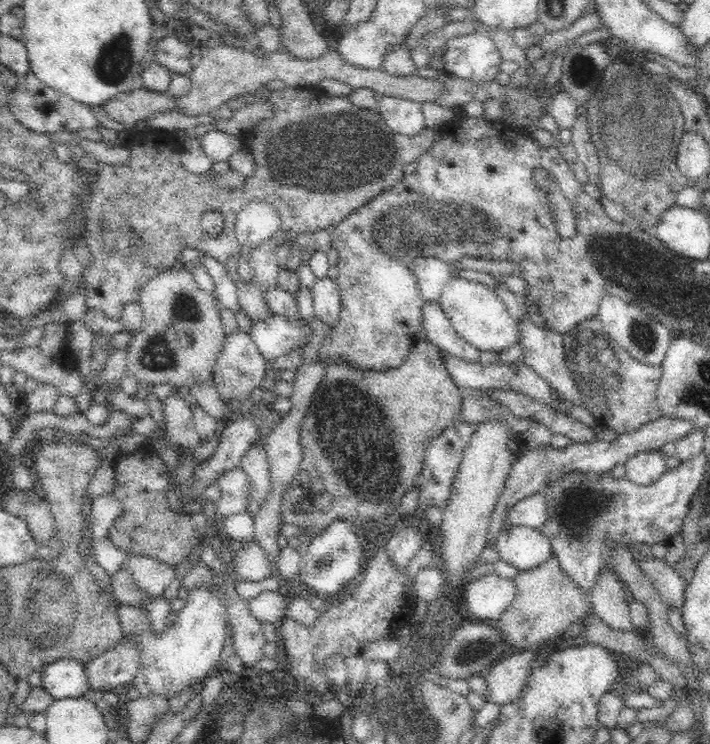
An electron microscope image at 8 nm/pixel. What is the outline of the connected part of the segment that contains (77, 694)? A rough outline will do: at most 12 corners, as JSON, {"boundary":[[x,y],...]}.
{"boundary":[[61,658],[46,665],[43,690],[53,700],[85,698],[86,663]]}

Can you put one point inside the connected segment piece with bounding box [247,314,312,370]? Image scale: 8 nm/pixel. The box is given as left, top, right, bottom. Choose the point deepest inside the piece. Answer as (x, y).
(274, 338)

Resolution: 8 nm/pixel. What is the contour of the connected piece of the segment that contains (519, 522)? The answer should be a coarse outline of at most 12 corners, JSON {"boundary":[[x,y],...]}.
{"boundary":[[547,494],[519,500],[508,512],[513,526],[539,530],[550,520]]}

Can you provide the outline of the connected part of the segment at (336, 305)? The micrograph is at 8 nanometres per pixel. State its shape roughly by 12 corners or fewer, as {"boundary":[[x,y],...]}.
{"boundary":[[325,277],[311,291],[315,316],[334,328],[341,287]]}

